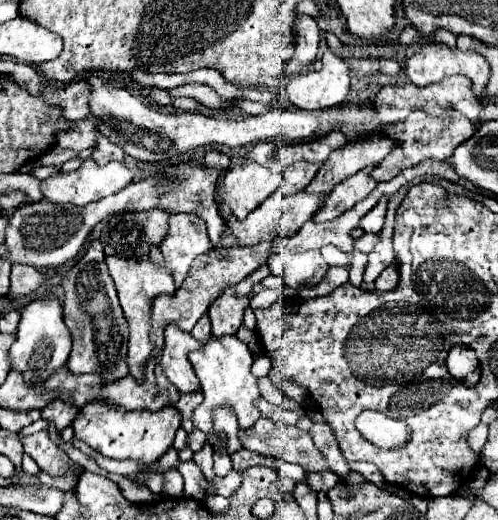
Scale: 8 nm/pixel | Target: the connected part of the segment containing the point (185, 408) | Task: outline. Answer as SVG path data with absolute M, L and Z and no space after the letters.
M197 391L196 393L182 393L180 395L180 399L178 399L178 403L176 403L176 409L180 411L180 415L182 415L182 429L186 431L186 433L192 433L194 431L194 425L192 425L192 413L194 413L194 409L198 407L203 401L203 394L201 391Z

